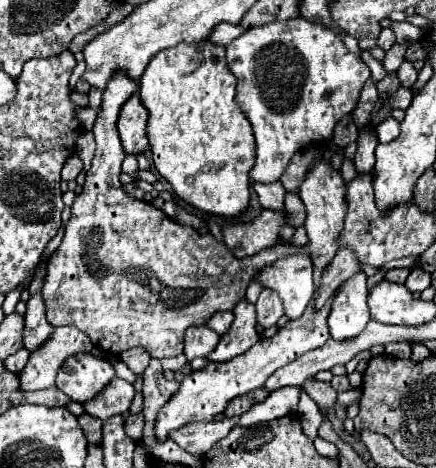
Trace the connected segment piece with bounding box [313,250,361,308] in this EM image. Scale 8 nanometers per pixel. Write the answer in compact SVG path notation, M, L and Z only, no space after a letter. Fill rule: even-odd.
M339 250L331 260L331 264L327 264L327 268L323 268L321 272L321 286L317 290L317 298L313 300L315 308L319 308L319 304L325 304L333 296L337 286L349 276L357 274L359 270L361 264L357 262L355 254L351 250Z

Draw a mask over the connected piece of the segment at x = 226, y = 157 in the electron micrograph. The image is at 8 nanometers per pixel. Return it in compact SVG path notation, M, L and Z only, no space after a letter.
M203 40L201 44L177 44L173 48L161 50L159 54L155 54L149 62L149 66L145 68L141 82L139 82L139 96L145 104L145 108L149 110L149 122L147 122L147 136L149 136L149 148L153 154L153 164L157 168L157 172L171 184L173 194L181 200L185 200L187 204L191 204L193 208L199 208L203 212L221 216L221 218L237 218L241 216L247 206L249 206L249 186L251 186L251 178L249 172L255 166L255 140L253 140L253 130L249 120L245 118L245 114L241 112L239 104L235 102L235 86L237 86L237 78L227 72L227 62L225 62L225 48L221 46L213 46L209 40Z

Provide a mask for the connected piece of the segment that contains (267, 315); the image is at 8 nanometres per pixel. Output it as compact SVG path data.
M263 288L255 308L257 308L257 322L263 328L269 328L269 326L277 324L277 320L283 316L283 302L269 288Z

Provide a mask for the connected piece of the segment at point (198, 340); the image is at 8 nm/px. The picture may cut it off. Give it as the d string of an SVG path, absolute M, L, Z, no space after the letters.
M191 326L185 332L185 356L193 360L197 356L209 356L219 344L219 334L207 326Z

